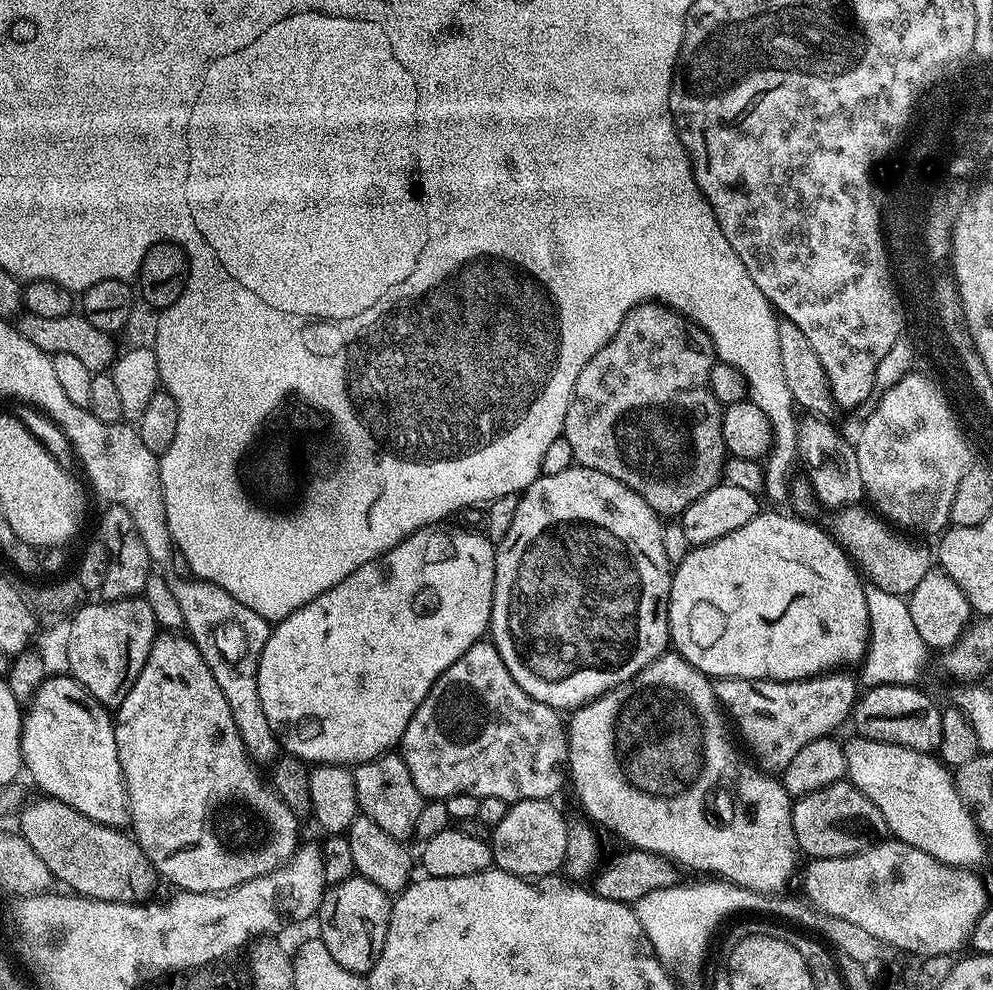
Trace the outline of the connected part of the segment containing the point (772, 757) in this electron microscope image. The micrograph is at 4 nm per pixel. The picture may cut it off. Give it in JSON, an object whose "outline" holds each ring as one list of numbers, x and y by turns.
{"outline":[[834,671,822,676,813,676,811,680,743,680,737,676,731,678,720,678,715,681,716,701,720,703,721,709,726,713,727,719,740,731,742,739,748,743,752,751,751,759,755,767,765,774,783,774,786,766,790,766,790,758,806,746,806,742,814,742,823,736,832,736,835,728,844,719,853,715,858,699,858,684,848,674]]}

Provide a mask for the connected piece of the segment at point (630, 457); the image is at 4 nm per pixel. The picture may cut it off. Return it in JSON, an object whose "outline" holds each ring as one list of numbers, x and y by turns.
{"outline":[[645,302,629,310,622,326,582,366,566,414,564,434,579,467,618,478,661,517,679,517,706,490,721,483,726,449,722,438,722,406,710,388,710,370,718,362,704,329,663,302]]}

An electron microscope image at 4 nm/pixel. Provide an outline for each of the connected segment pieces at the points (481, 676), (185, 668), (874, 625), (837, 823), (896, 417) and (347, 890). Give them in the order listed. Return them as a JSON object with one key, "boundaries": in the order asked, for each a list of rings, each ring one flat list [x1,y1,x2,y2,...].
{"boundaries":[[[482,639,436,679,430,694,414,710,398,752,404,757,410,778,414,778,414,786,428,800,445,801,454,794,502,798,509,802,552,800,555,792,566,784,568,729,560,716,557,709,530,698,514,682,510,670,506,670,506,662,502,662,502,654,498,654,495,644]],[[157,631,142,674,126,702,115,709,118,762,128,791,130,832,157,873,186,892,225,892,250,878,270,874,288,861,298,847,298,818,260,778,257,765,244,749,226,694,218,690,206,658,187,635]],[[873,586,865,587,864,593,868,611,868,650,858,668,859,683,865,689,877,688,883,684,915,685,924,666,926,649,910,618,907,599,884,593]],[[847,779,799,797,792,805,792,825,797,849,817,860,865,852,873,844,883,841,888,832,882,810,878,810,878,806]],[[914,379,905,380,892,392,887,389,881,391,875,404,876,409,860,428,860,437,854,440,865,497,869,501,872,499,871,507,884,520,901,529,943,533,950,524,950,502,954,500,954,490,969,468,964,465,964,444,960,444,960,436,956,436,956,424,952,424,952,416,948,416,944,400,937,388]],[[352,876,346,882,333,884,325,891,318,913,318,937,339,966,348,971,367,974,374,966,378,954,382,954,391,909,389,893,374,886,374,882,366,878]]]}

